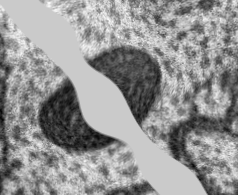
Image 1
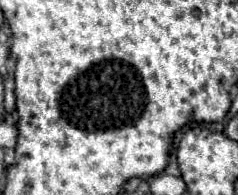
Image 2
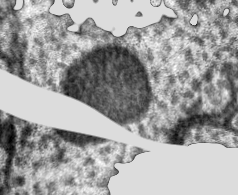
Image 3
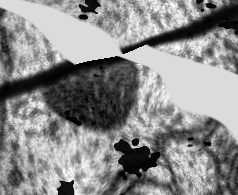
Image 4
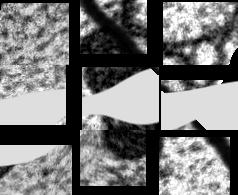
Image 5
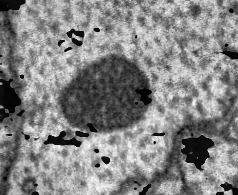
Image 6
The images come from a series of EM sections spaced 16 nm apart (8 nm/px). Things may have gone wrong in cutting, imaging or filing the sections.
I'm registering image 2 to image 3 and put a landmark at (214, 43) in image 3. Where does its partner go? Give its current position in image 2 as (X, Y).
(209, 56)

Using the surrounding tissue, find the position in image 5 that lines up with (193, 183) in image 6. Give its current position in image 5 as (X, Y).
(203, 29)

